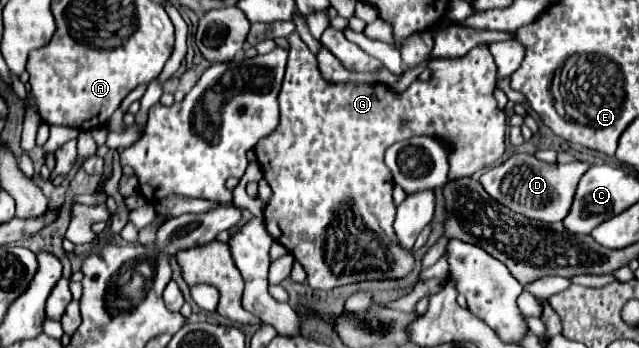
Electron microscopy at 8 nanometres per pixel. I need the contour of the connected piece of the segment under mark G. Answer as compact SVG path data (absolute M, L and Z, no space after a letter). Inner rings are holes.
M293 32L289 36L289 46L291 46L291 52L289 52L289 62L287 62L287 72L285 72L285 82L283 82L283 88L281 88L281 94L279 94L279 110L281 110L281 118L279 118L279 124L277 128L267 134L265 138L261 138L255 146L255 156L257 156L257 162L263 170L263 178L269 182L273 194L271 194L271 200L267 202L265 206L265 226L267 226L267 232L273 236L275 242L283 244L305 268L307 272L307 282L311 288L319 288L319 290L331 290L331 288L337 288L337 286L343 286L343 284L351 284L351 282L359 282L359 280L371 280L371 278L403 278L411 272L413 268L413 256L409 250L403 250L395 238L395 232L393 232L393 220L395 220L395 204L393 204L393 198L391 198L391 192L393 192L393 176L391 176L391 170L385 166L383 162L383 154L385 150L399 142L399 140L405 140L405 138L411 138L411 136L433 136L433 138L439 138L447 144L449 148L449 173L448 179L455 180L455 178L461 178L461 176L473 176L475 172L491 166L497 158L503 156L505 152L505 132L507 132L507 124L505 124L505 112L497 108L497 102L493 100L493 88L495 88L495 80L497 80L497 66L493 62L493 56L489 52L487 46L475 46L465 58L451 58L451 60L433 60L429 64L429 68L433 70L433 76L429 82L421 82L421 80L413 80L411 86L403 92L395 92L391 86L383 84L383 82L325 82L325 78L321 76L319 68L317 68L317 60L315 60L315 54L309 50L309 46L301 40L301 36L297 32Z

